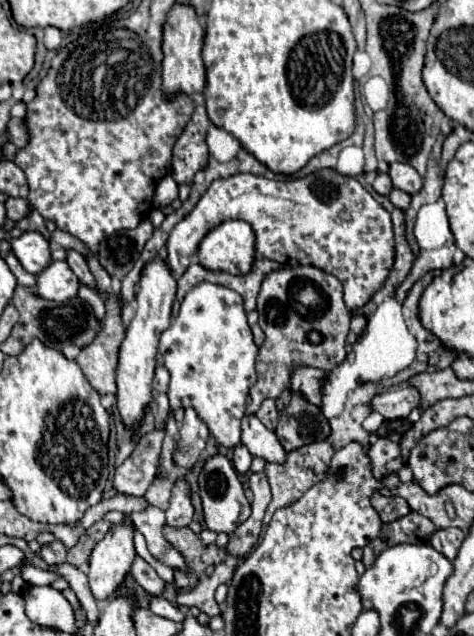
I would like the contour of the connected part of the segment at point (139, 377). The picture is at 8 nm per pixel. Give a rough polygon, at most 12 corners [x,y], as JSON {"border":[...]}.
{"border":[[151,259],[119,349],[117,401],[135,429],[153,399],[159,333],[171,323],[177,281]]}

